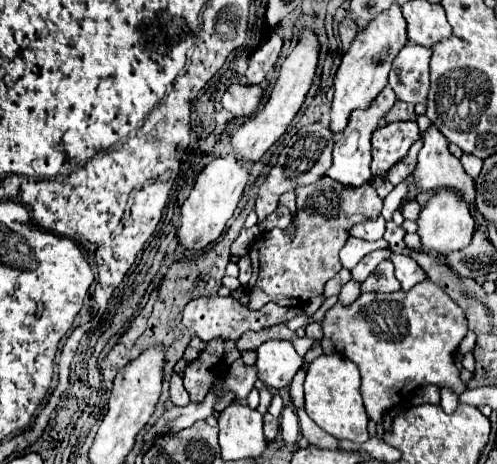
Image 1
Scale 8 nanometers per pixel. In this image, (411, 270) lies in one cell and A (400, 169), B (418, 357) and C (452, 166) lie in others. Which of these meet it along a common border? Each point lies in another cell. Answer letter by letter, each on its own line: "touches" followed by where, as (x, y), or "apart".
A: apart
B: touches (413, 286)
C: apart

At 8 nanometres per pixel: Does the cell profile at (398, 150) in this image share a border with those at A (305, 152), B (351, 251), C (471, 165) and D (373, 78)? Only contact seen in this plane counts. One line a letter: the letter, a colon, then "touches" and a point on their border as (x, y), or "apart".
A: apart
B: apart
C: apart
D: apart

